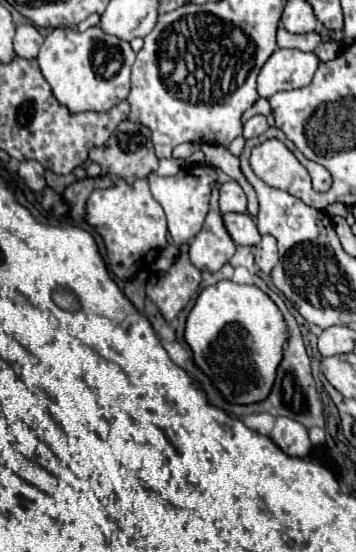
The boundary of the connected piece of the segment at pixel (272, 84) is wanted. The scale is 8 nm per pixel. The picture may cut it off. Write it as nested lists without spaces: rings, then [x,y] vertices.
[[[274,50],[258,76],[258,94],[270,98],[282,90],[304,88],[312,82],[312,76],[320,60],[314,52],[300,50]]]

